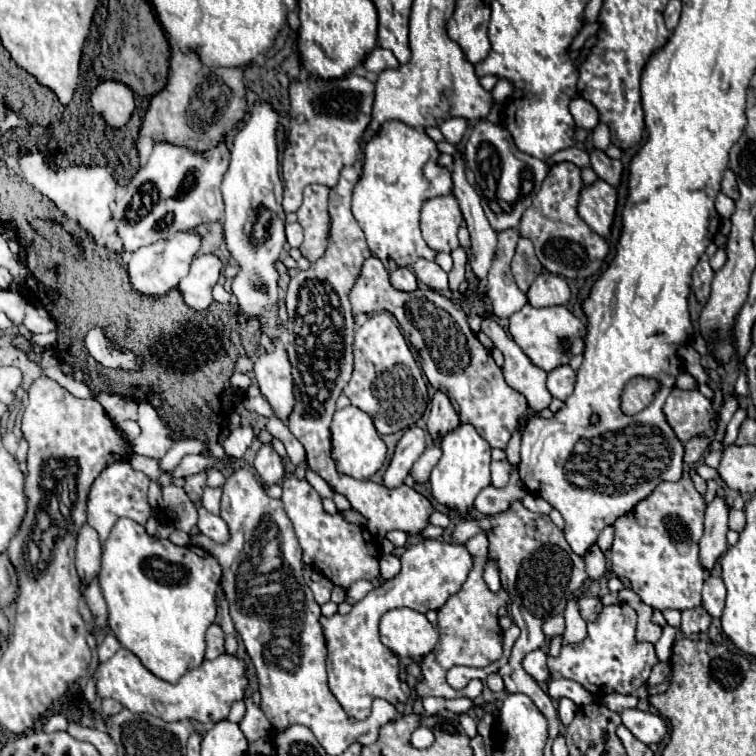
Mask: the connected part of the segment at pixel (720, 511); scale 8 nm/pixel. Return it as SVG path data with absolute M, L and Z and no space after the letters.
M714 497L714 501L706 509L706 527L704 537L700 539L700 561L706 569L712 569L716 559L728 549L728 511L730 507L726 503L726 497Z

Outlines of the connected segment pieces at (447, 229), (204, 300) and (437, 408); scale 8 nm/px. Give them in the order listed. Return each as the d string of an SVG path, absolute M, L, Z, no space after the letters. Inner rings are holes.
M446 195L446 197L426 201L424 207L422 207L422 219L420 221L422 221L422 237L424 237L424 241L428 243L430 249L452 253L454 249L460 247L456 233L458 233L458 227L462 223L462 211L460 211L454 195Z
M216 255L196 257L190 265L190 273L178 283L178 291L184 297L184 303L194 311L204 311L210 307L212 287L216 285L222 273L222 263Z
M436 391L432 397L432 409L430 409L430 417L428 417L428 433L434 439L436 435L444 437L446 431L450 431L450 427L458 427L460 419L456 409L452 407L450 399L446 393Z

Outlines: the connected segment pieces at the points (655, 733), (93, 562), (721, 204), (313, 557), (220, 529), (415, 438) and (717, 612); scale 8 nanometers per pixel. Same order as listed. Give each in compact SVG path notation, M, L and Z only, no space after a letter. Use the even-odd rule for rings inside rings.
M626 709L622 713L622 725L644 745L660 743L666 735L666 721L660 715L644 713L640 709Z
M84 523L78 531L78 539L76 539L76 569L82 581L90 583L90 579L94 579L94 575L98 575L100 571L100 557L102 557L102 549L100 549L100 541L98 541L98 533Z
M720 193L718 197L716 197L716 211L722 215L722 217L730 217L732 213L734 213L734 209L736 209L736 203L730 199L730 197L726 197L724 193Z
M286 477L282 489L284 489L282 503L286 515L294 525L298 543L302 547L304 565L312 569L320 569L334 585L340 585L344 589L348 589L358 579L374 581L380 577L380 569L378 569L380 549L374 537L366 533L364 527L348 523L340 513L334 515L326 513L322 507L322 497L306 479L300 481L296 477Z
M204 507L198 509L198 515L198 529L202 535L210 537L214 543L226 543L230 539L230 529L222 517L208 513Z
M416 425L408 427L396 445L388 469L384 471L384 485L388 489L400 487L404 483L404 477L410 473L414 461L424 453L424 449L426 449L426 431L422 431Z
M710 577L704 583L702 589L702 607L712 615L712 617L720 617L722 615L722 607L724 607L724 599L726 599L726 587L722 583L720 577Z

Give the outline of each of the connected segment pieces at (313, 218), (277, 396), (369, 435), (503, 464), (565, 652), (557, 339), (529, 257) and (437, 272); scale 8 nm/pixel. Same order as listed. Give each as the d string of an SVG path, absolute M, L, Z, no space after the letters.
M326 185L306 187L304 203L296 211L298 223L304 227L304 243L300 245L300 251L308 261L318 261L328 247L328 231L330 231L328 193L330 187Z
M278 339L274 347L276 349L272 353L258 357L254 363L254 377L262 391L262 397L270 403L274 415L286 423L294 409L294 383L282 341Z
M350 405L342 411L336 411L332 425L330 425L330 433L332 433L332 439L330 439L332 459L336 463L338 473L354 477L354 479L370 479L384 465L386 445L380 439L380 435L376 433L372 419L358 407Z
M504 459L504 461L492 461L490 471L492 471L492 485L494 487L506 487L508 477L512 473L512 465L510 465L508 459Z
M628 603L604 607L596 621L588 623L584 641L564 645L558 657L548 657L548 669L566 679L582 683L590 693L602 697L606 693L632 693L646 683L650 669L658 663L652 643L636 643L636 611Z
M524 305L520 311L516 311L510 317L510 327L508 327L512 339L516 345L526 353L526 357L540 369L552 371L554 367L566 365L574 355L582 353L584 347L584 335L586 335L586 325L574 317L566 307L530 307Z
M520 239L516 245L516 253L512 259L512 275L516 279L516 285L520 287L520 291L528 291L530 283L542 273L542 265L538 263L536 255L534 255L534 245L530 243L530 239Z
M418 259L414 265L412 265L412 271L414 275L426 283L430 289L434 291L446 291L448 289L448 273L444 273L434 261L428 261L428 259Z

